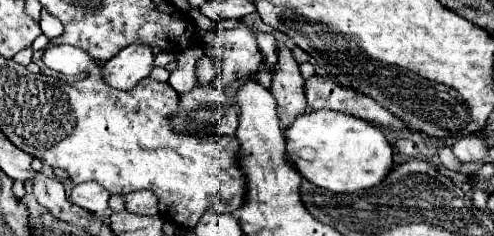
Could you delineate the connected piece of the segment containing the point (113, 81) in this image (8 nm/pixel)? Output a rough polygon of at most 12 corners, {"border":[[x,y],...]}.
{"border":[[128,45],[104,63],[104,81],[132,89],[154,69],[148,45]]}

